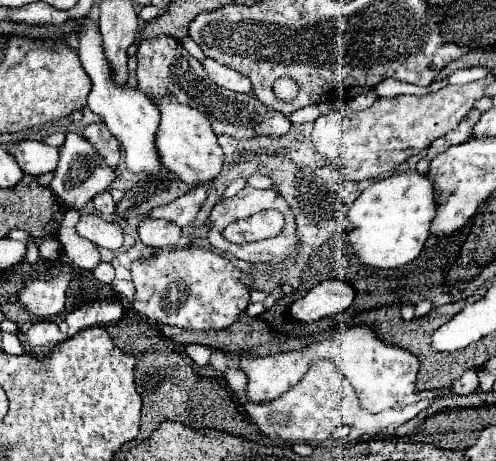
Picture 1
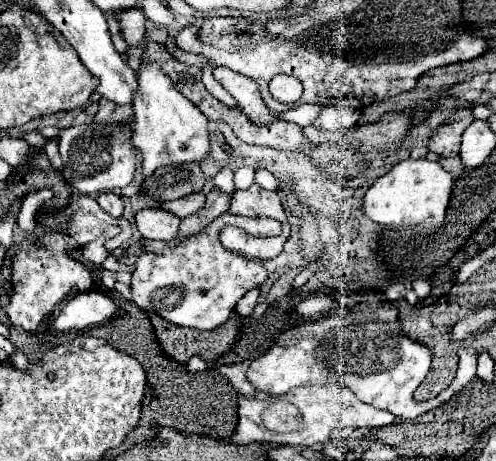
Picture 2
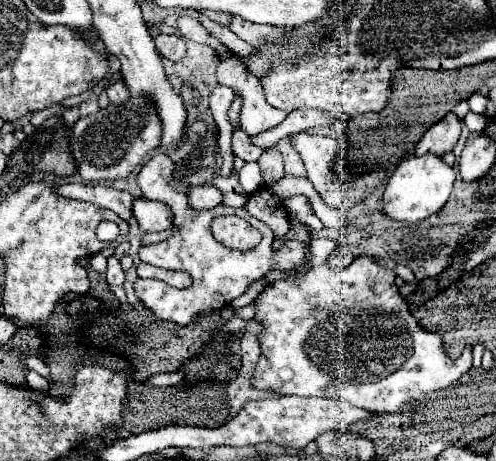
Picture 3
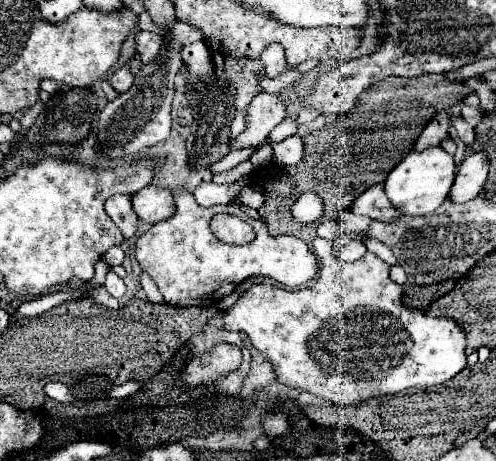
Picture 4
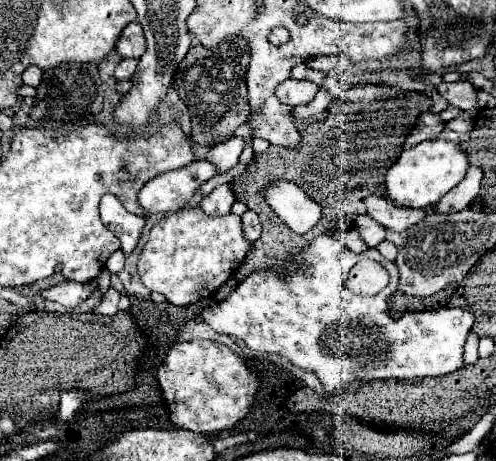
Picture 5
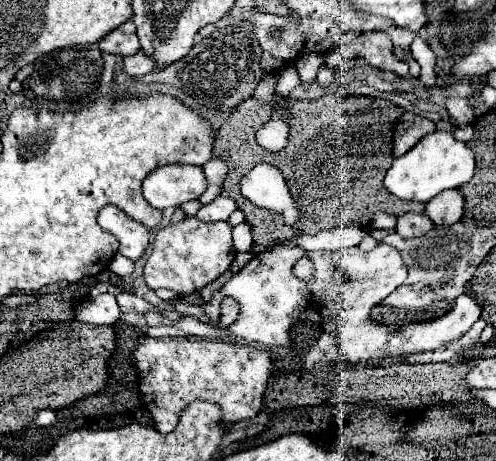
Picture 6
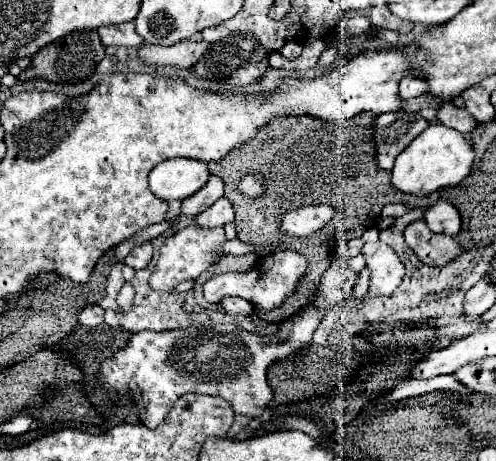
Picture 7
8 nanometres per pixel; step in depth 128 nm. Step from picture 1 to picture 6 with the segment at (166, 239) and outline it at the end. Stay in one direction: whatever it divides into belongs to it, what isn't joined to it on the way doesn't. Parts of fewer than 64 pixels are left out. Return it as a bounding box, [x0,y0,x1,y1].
[144,164,206,208]

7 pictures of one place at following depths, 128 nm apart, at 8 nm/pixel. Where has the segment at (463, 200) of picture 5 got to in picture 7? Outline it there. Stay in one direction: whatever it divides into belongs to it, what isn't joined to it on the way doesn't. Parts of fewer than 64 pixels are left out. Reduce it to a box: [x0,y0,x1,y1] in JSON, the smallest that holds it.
[424,200,460,236]

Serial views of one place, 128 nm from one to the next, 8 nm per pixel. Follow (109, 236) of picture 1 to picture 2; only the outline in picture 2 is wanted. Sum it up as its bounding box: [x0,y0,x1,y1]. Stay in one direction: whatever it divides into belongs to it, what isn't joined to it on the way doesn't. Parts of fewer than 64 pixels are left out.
[4,196,132,332]

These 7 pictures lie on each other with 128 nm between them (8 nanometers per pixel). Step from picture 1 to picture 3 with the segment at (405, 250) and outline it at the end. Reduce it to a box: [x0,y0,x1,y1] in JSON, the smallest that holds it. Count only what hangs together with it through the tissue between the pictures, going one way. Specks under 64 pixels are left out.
[380,154,456,222]

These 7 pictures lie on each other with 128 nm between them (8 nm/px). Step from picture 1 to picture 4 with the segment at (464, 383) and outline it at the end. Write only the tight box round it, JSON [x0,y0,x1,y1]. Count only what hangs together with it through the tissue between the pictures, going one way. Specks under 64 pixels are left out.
[222,238,466,404]

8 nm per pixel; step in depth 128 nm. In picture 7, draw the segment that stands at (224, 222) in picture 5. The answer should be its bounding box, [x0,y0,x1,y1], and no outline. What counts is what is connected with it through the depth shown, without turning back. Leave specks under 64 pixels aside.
[150,226,226,290]

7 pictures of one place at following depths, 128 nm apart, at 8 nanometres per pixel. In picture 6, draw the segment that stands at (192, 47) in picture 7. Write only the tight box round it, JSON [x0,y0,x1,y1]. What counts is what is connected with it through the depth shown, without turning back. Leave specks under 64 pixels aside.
[124,50,156,76]

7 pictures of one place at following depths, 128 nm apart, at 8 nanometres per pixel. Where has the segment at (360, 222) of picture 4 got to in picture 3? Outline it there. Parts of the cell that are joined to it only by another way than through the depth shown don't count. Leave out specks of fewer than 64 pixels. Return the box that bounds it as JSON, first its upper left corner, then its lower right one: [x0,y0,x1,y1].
[312,194,348,230]

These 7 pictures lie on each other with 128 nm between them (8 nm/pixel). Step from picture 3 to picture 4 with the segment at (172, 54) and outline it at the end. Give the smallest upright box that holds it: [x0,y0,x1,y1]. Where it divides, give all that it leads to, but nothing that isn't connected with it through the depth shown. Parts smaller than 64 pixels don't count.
[136,32,162,62]

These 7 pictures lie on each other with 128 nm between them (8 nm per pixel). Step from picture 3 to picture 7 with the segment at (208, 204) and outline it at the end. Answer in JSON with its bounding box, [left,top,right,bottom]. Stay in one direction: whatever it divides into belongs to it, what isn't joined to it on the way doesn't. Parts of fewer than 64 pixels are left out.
[194,198,234,228]

